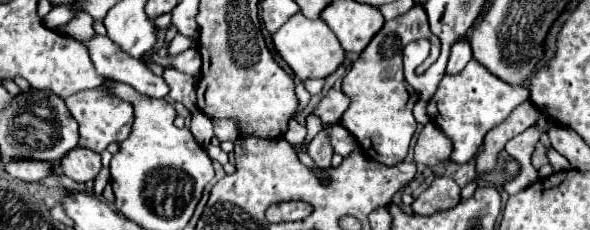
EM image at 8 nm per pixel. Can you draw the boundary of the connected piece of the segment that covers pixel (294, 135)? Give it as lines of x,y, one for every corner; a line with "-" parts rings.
290,119
288,122
288,130
284,138
290,144
302,143
307,134
307,128
299,124
295,119

